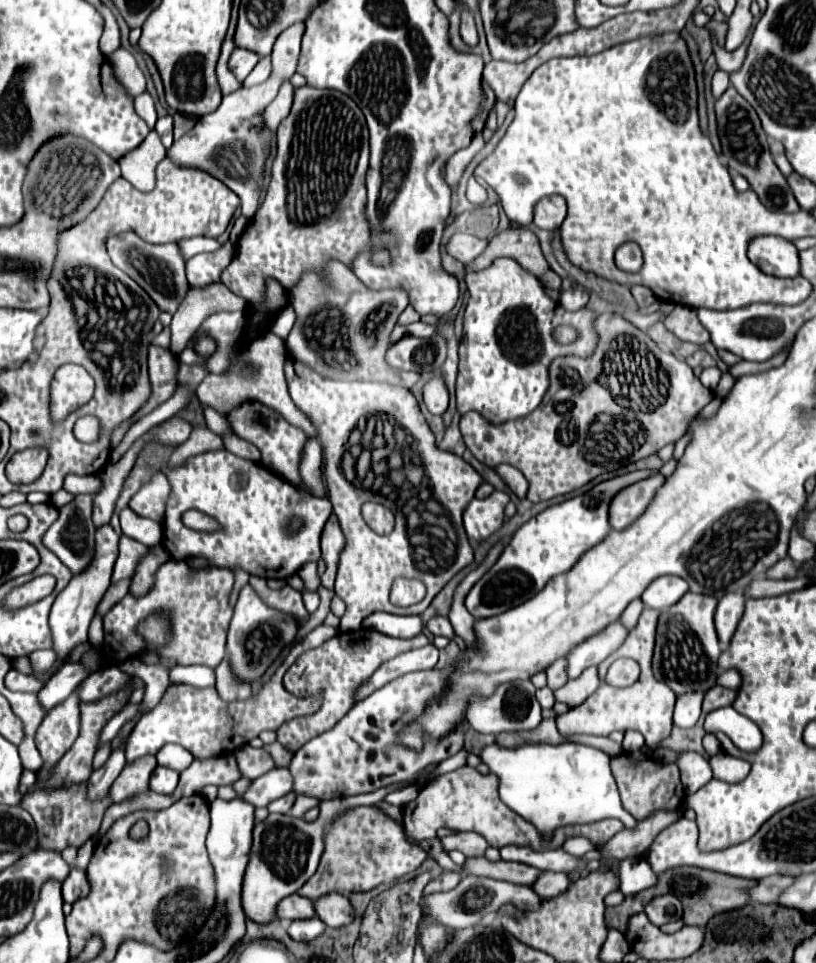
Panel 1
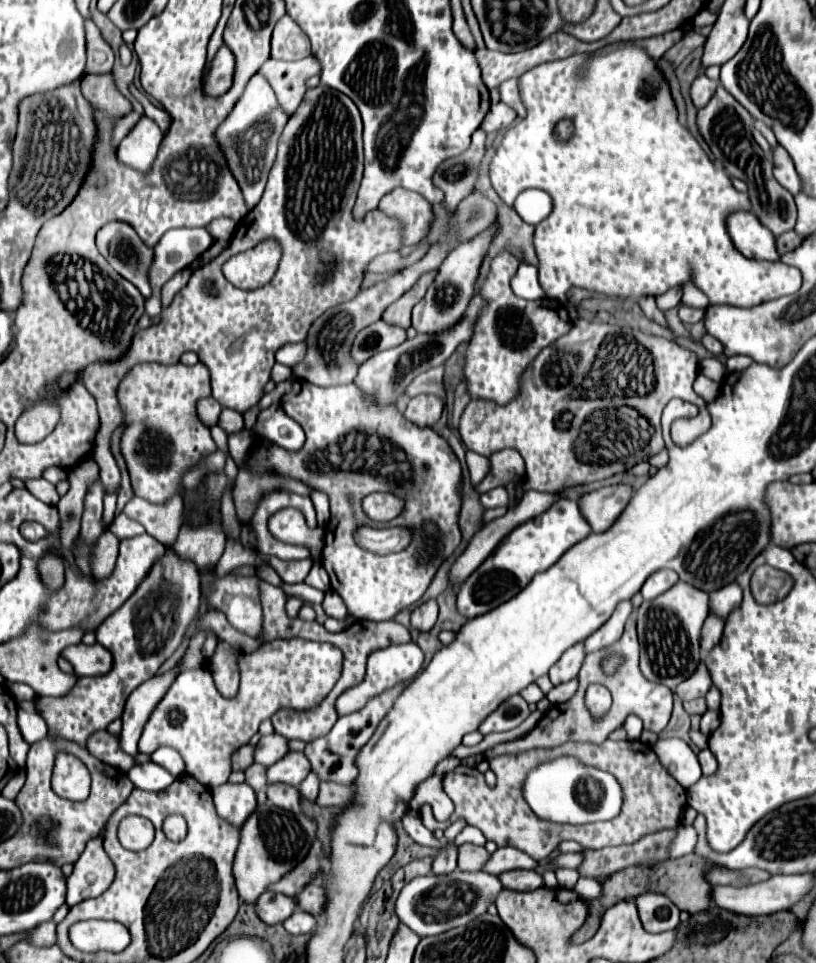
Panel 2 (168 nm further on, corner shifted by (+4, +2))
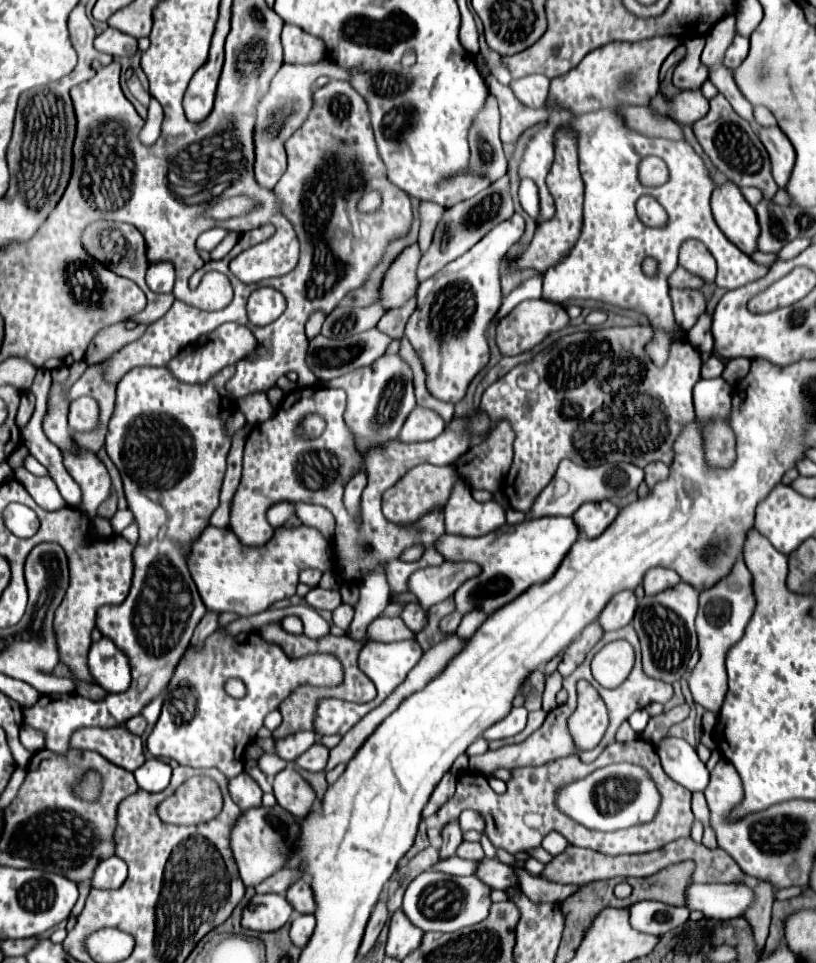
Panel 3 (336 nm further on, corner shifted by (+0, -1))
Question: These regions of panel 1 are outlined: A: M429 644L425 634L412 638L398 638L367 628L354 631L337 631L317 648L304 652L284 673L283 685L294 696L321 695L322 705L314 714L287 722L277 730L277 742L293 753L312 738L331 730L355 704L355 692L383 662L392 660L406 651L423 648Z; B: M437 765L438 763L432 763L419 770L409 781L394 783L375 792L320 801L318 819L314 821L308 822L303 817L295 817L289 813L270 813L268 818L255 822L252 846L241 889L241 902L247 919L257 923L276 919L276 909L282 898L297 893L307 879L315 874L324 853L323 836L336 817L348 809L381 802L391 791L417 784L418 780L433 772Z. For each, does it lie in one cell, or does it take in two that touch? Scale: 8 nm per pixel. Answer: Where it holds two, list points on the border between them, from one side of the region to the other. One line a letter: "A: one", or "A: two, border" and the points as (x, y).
A: one
B: one

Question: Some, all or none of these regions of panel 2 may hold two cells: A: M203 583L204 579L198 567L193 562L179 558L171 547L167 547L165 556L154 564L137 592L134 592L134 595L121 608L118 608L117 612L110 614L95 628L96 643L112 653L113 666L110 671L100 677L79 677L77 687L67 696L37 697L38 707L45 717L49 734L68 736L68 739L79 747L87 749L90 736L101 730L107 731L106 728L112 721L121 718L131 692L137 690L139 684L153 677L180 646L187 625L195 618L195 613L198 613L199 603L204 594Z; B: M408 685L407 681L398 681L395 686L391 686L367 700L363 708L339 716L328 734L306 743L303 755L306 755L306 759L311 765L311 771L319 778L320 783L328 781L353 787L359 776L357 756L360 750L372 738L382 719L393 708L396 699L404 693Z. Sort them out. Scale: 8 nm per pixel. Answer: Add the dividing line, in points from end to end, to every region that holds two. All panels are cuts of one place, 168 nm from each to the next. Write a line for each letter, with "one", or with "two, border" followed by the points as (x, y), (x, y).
A: one
B: one

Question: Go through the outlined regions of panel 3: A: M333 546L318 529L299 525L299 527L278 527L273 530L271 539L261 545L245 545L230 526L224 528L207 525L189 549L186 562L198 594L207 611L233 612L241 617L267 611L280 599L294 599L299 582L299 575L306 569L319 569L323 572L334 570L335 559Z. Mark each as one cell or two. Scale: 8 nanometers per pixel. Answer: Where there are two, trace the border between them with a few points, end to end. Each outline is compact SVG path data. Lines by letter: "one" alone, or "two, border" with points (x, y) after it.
A: one

